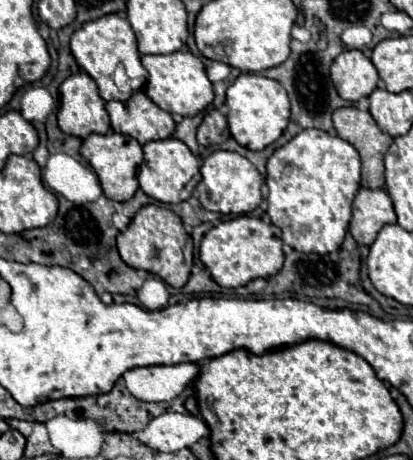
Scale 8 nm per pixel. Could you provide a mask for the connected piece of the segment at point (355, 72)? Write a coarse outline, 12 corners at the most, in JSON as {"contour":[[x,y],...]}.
{"contour":[[344,50],[330,66],[338,96],[356,102],[378,86],[360,50]]}

